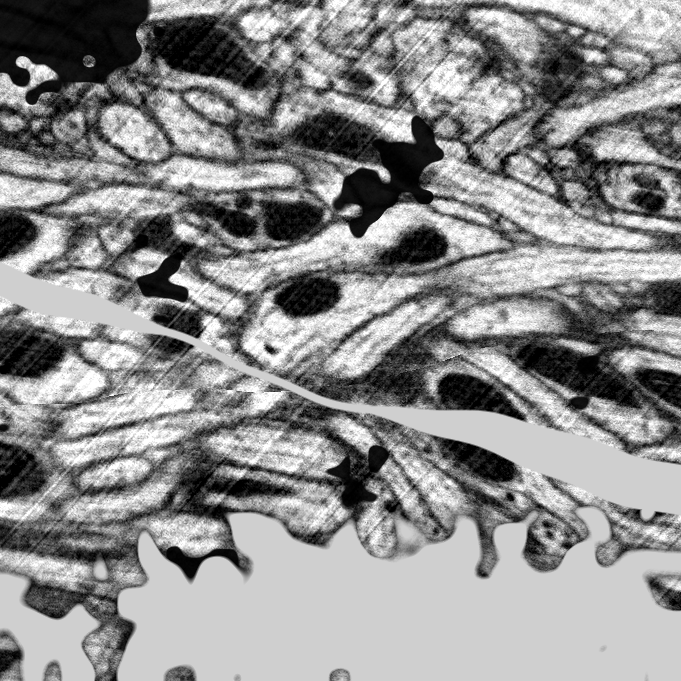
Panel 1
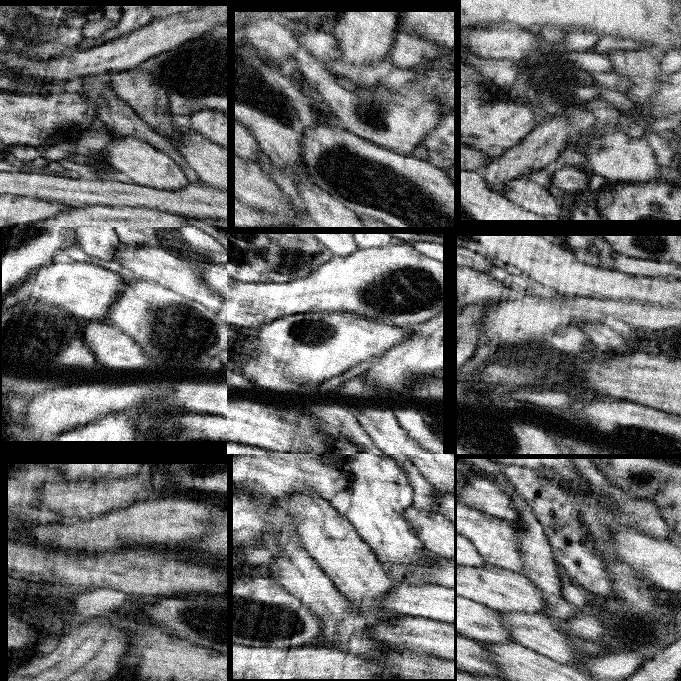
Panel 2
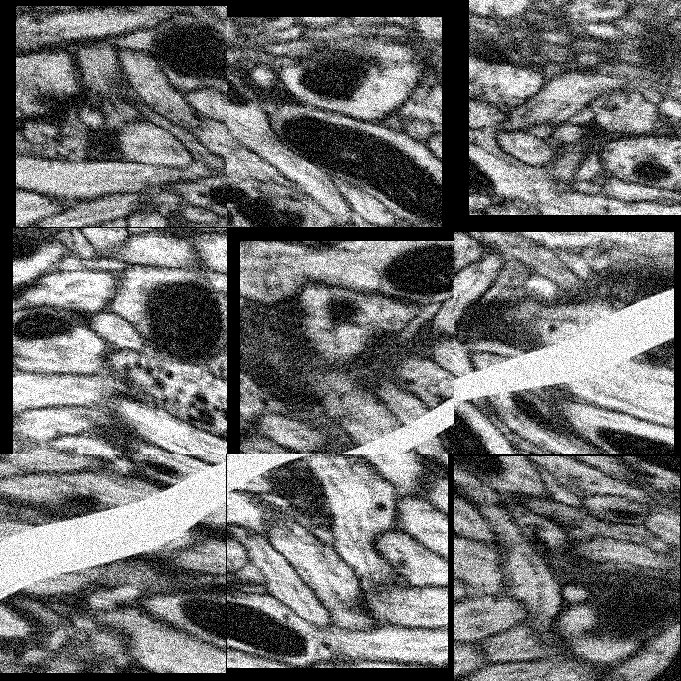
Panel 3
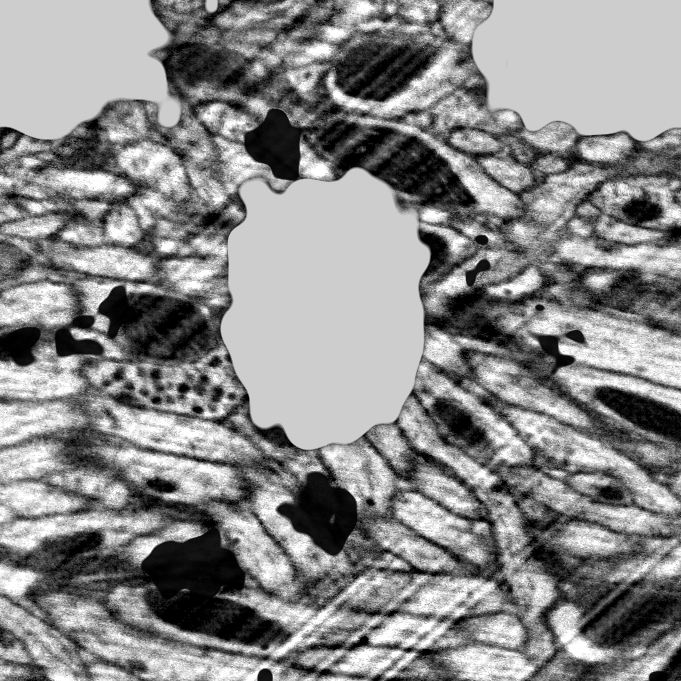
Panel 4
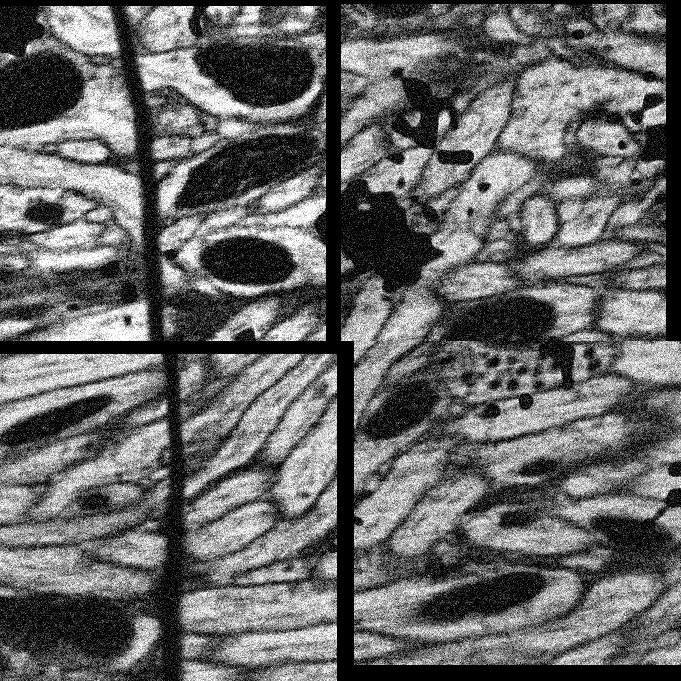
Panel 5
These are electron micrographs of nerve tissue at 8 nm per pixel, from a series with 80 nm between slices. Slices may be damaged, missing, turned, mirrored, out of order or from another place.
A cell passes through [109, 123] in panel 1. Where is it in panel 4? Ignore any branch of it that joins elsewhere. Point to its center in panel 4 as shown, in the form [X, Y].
[151, 161]

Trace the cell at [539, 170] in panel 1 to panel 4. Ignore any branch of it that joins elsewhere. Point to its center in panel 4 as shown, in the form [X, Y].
[503, 168]

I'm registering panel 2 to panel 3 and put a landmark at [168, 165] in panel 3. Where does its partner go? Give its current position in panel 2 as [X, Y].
[163, 190]

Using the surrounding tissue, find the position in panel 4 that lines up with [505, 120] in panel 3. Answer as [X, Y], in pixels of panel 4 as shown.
[496, 149]

